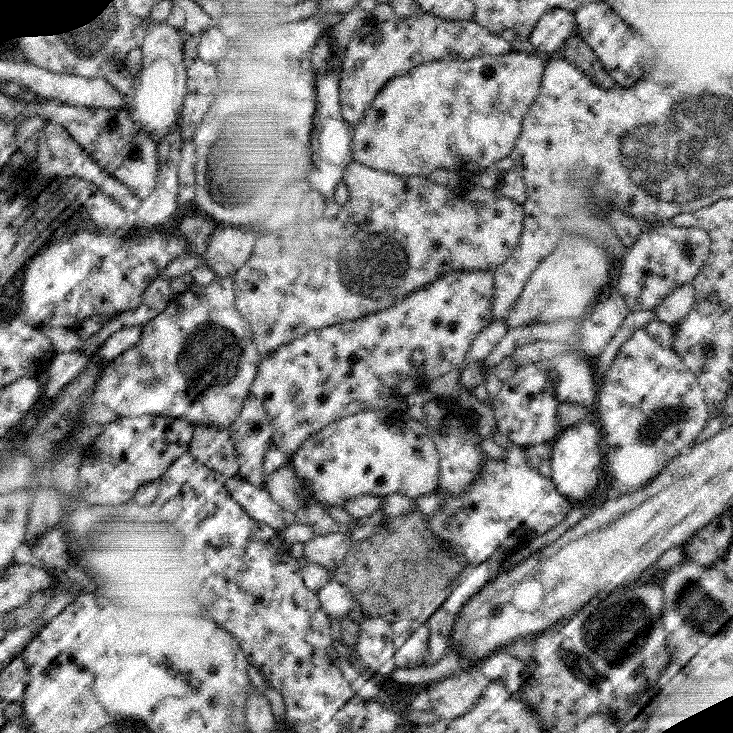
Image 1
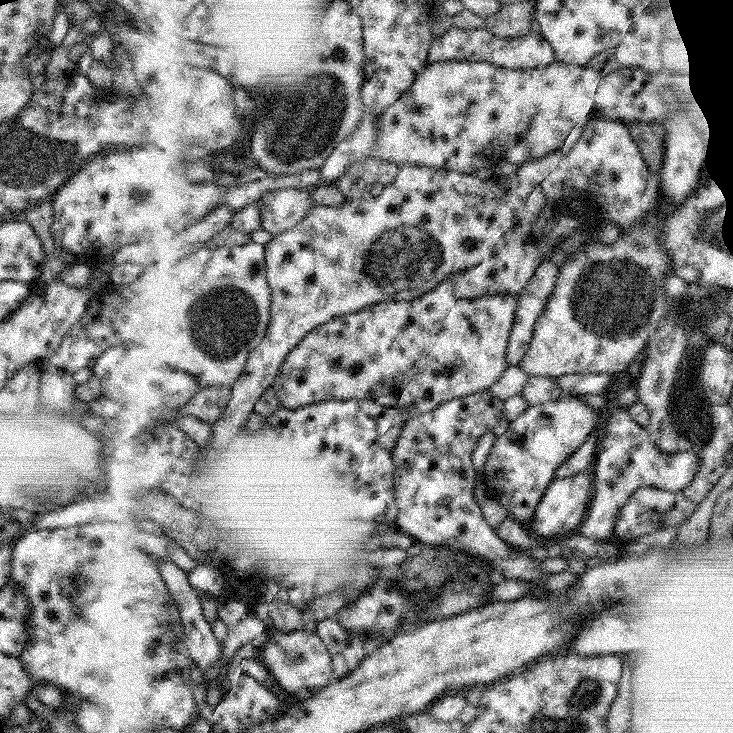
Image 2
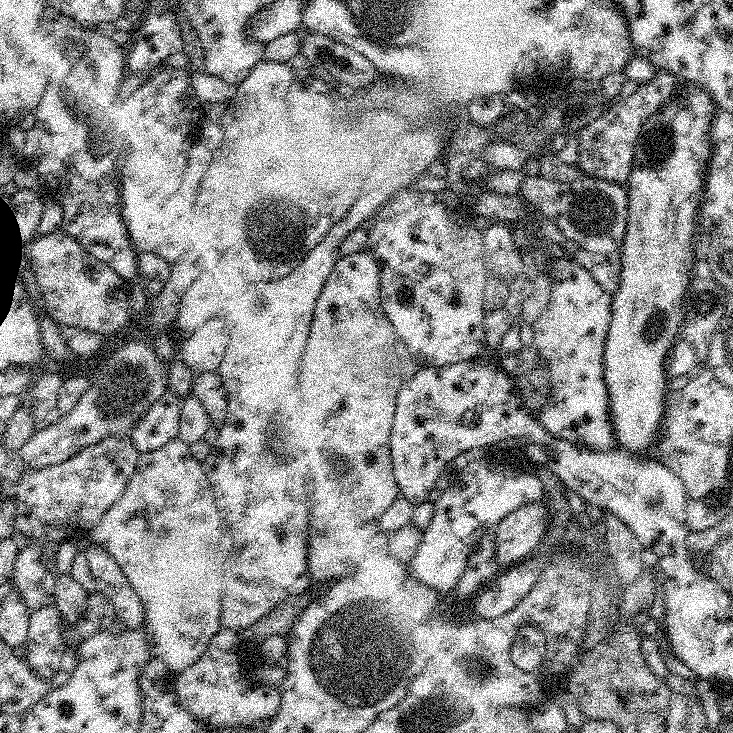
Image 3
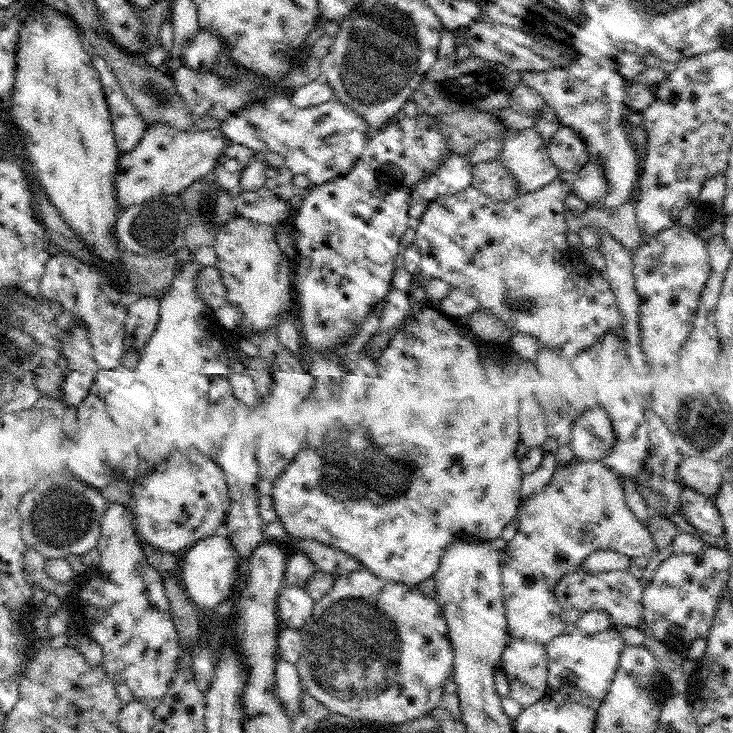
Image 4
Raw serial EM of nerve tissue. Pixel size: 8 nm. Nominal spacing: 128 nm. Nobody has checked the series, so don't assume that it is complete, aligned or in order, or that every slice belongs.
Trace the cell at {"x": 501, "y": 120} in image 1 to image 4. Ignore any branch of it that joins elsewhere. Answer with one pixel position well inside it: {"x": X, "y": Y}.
{"x": 582, "y": 510}

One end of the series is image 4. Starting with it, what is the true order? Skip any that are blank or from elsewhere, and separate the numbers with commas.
4, 3, 2, 1

